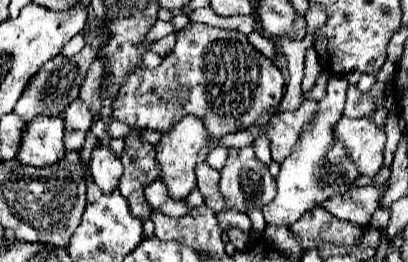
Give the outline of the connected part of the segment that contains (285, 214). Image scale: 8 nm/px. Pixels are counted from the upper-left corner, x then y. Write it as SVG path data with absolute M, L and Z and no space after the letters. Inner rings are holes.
M330 77L328 81L328 95L318 101L318 115L316 115L316 121L302 133L300 141L296 143L296 147L292 149L292 153L280 163L280 173L276 177L276 185L278 185L278 193L276 197L262 207L262 215L266 219L268 225L292 225L296 223L308 209L312 209L314 205L318 205L320 201L336 195L336 193L346 193L350 187L352 187L352 181L358 177L358 171L356 171L356 165L354 163L346 163L346 151L342 149L342 145L338 145L334 139L332 139L332 129L336 125L336 121L340 119L342 115L342 105L346 101L346 81L340 83L340 77Z

